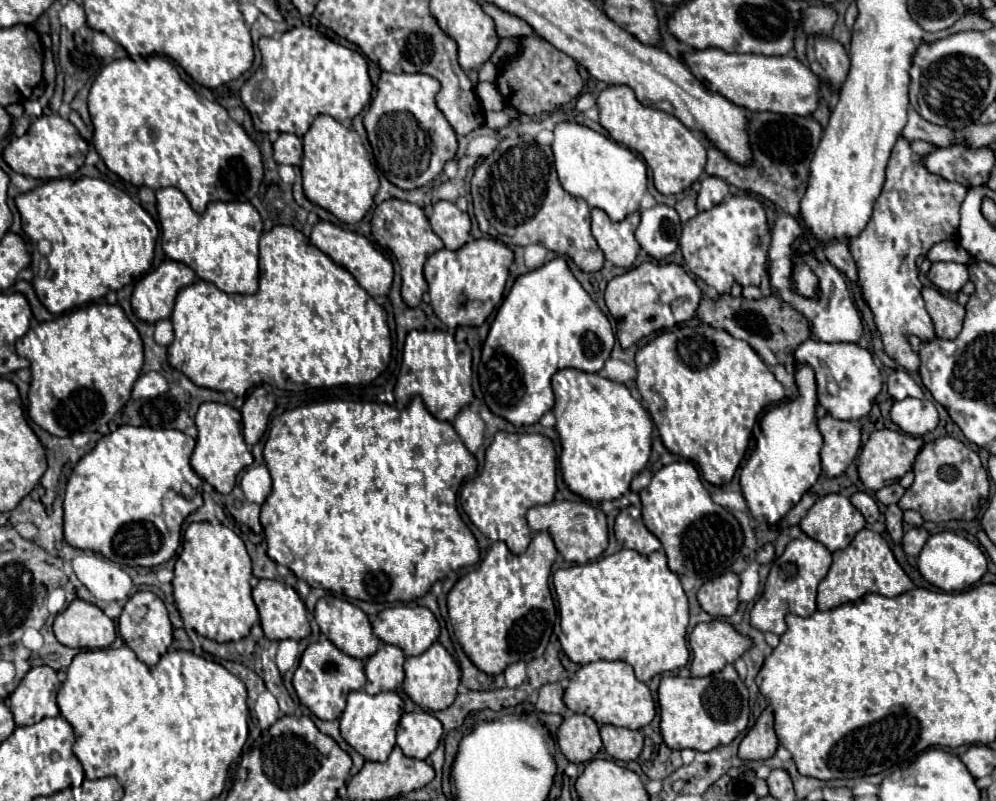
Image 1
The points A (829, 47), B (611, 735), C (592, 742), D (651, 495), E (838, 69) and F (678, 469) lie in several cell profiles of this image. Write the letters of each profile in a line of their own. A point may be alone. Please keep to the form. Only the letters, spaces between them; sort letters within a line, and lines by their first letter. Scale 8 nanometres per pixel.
A E
B
C
D F

